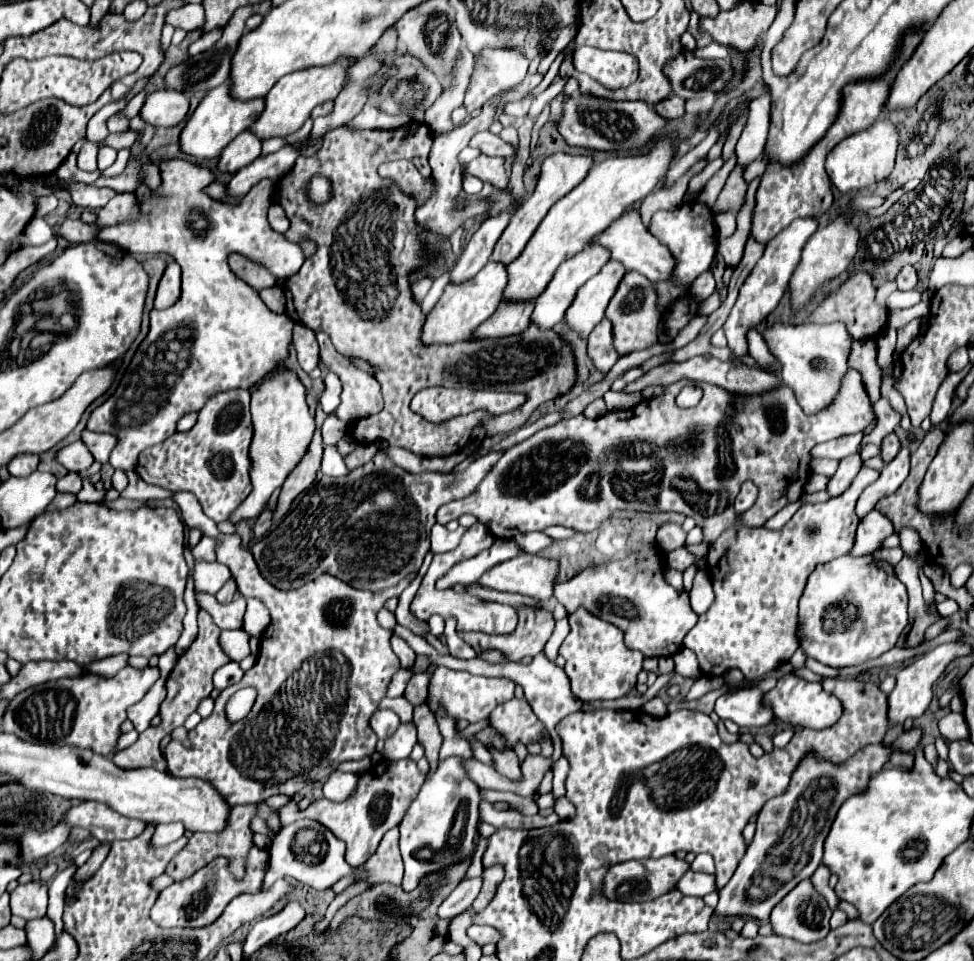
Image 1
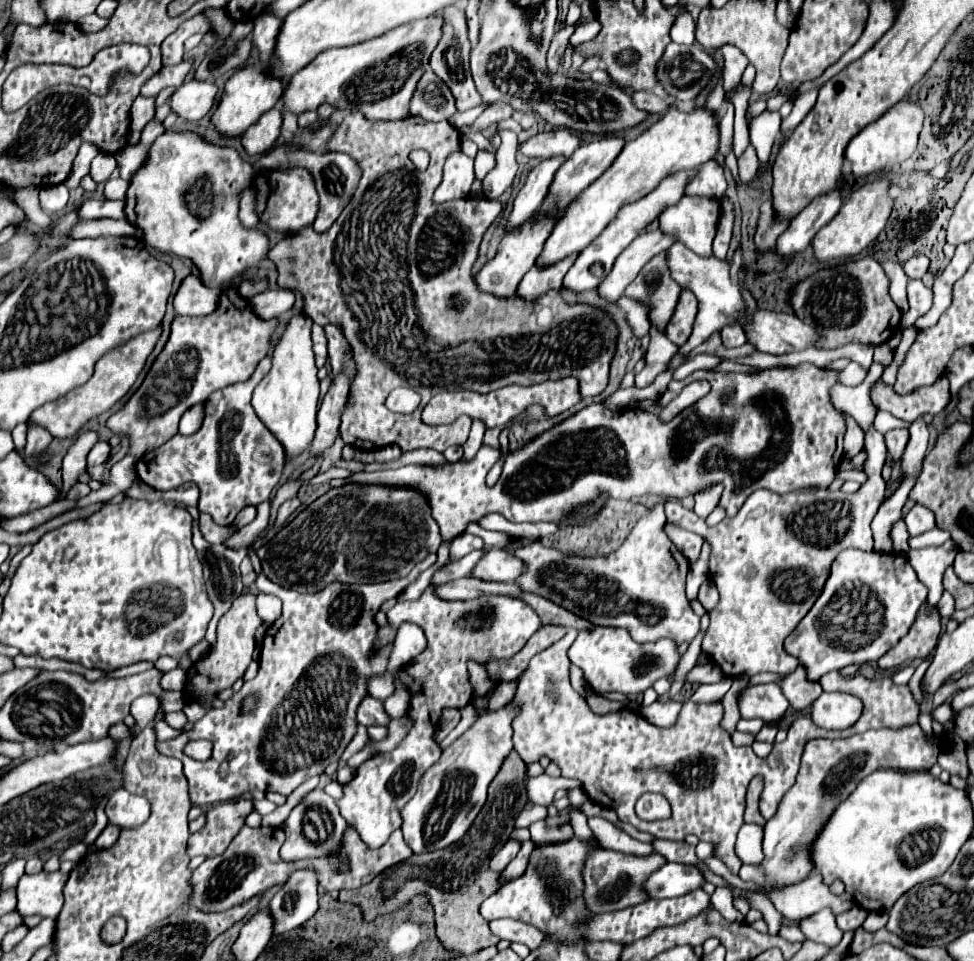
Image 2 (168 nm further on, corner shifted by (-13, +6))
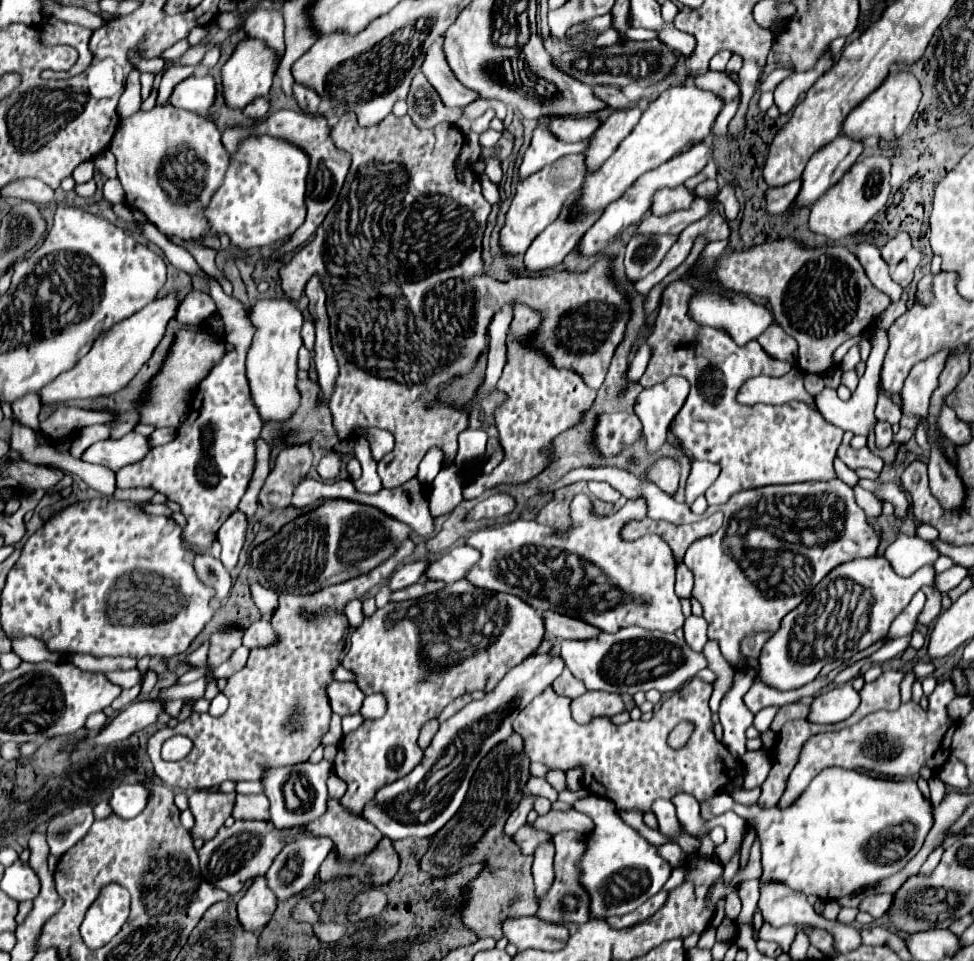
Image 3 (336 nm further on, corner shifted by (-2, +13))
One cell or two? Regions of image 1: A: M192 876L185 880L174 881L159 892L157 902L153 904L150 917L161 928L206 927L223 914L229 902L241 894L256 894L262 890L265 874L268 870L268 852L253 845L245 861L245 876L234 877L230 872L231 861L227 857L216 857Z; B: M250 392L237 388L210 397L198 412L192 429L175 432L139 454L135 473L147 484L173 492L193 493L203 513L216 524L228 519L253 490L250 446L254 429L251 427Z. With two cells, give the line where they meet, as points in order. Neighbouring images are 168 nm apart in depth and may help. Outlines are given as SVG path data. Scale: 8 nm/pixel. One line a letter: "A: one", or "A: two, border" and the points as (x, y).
A: one
B: one

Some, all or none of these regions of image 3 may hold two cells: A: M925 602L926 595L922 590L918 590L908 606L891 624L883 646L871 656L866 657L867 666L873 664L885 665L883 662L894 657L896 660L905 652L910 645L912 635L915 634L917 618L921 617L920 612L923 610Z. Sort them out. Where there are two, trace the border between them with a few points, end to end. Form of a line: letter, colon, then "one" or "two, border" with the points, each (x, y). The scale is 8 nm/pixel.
A: two, border (912, 634), (907, 633), (896, 639), (886, 640)

